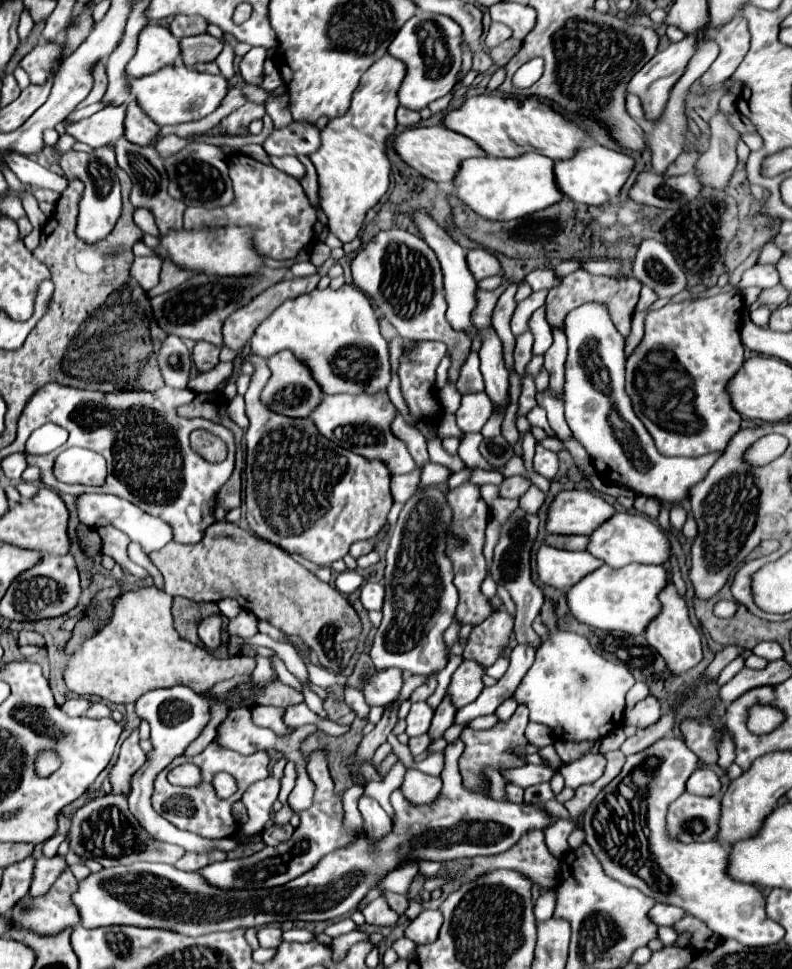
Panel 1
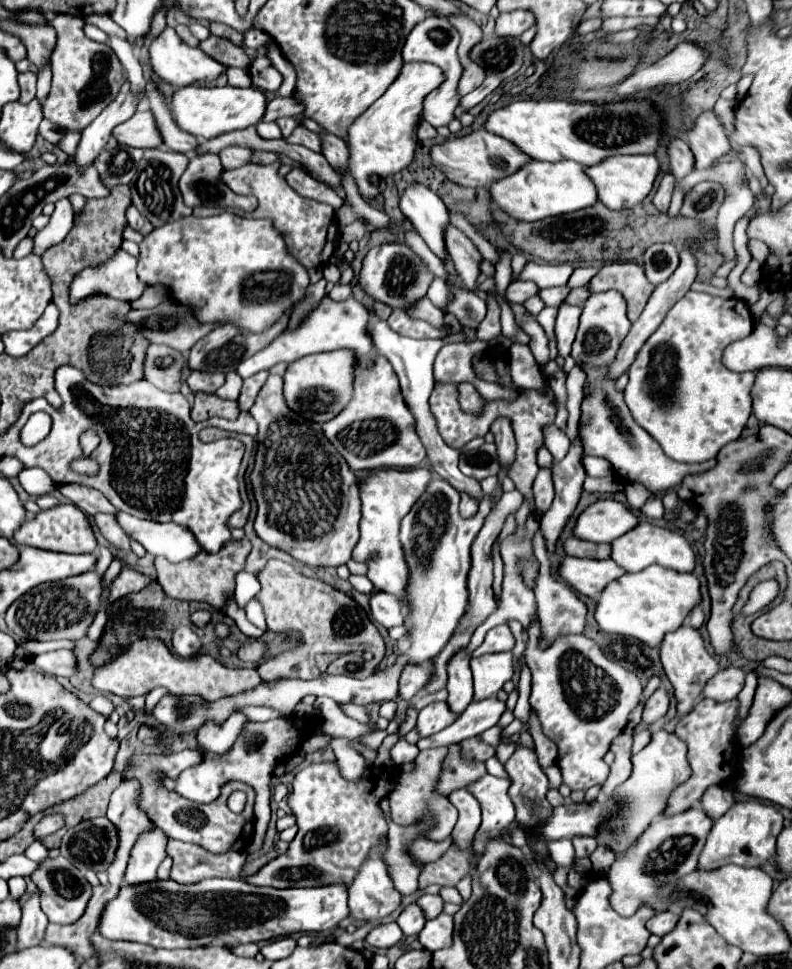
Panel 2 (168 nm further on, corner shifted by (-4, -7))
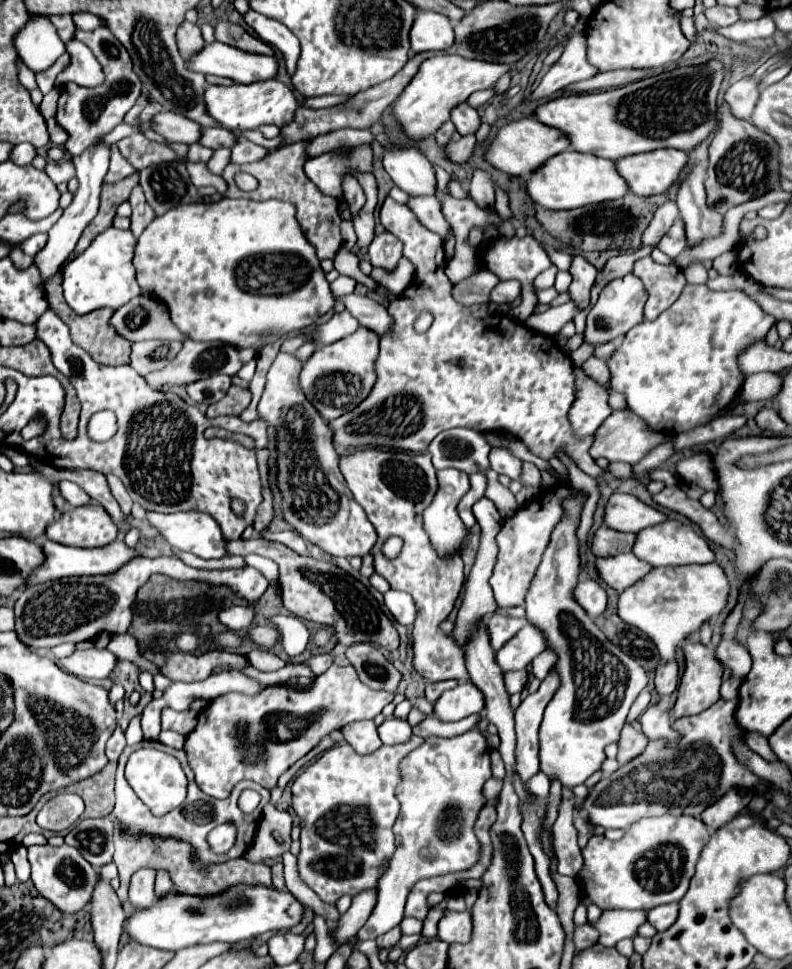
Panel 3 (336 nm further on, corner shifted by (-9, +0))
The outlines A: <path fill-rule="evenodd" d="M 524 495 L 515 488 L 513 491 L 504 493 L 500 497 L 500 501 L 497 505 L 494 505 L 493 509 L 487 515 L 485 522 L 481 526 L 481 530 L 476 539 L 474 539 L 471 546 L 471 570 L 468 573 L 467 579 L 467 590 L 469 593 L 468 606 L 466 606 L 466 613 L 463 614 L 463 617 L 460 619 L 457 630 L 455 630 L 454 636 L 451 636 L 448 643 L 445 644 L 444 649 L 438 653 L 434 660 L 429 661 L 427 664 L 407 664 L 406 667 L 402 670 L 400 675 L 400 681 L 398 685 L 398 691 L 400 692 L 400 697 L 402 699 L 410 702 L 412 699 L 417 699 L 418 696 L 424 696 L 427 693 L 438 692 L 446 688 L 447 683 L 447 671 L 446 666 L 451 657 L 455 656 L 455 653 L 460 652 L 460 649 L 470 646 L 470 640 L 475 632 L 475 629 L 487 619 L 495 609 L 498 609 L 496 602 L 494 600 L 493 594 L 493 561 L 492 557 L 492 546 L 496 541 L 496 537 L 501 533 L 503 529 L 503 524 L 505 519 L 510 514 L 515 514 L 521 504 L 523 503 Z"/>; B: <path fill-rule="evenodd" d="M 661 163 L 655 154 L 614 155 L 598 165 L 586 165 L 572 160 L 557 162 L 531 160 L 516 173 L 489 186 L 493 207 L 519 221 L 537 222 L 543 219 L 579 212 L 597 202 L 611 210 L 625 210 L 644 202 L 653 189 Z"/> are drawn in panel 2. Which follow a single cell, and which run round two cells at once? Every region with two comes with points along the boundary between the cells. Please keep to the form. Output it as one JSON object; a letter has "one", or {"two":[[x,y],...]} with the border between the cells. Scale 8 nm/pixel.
{"A":{"two":[[434,660],[431,679],[419,692],[419,695]]},"B":{"two":[[586,167],[584,170],[594,184],[599,201]]}}

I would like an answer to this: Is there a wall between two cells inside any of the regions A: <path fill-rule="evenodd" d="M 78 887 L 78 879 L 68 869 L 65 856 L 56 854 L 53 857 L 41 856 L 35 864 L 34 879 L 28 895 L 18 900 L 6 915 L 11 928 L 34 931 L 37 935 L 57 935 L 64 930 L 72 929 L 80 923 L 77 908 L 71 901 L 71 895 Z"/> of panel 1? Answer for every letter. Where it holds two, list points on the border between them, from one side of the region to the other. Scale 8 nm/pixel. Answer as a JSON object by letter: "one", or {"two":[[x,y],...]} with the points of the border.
{"A":{"two":[[67,869],[44,893],[37,896],[28,895]]}}

